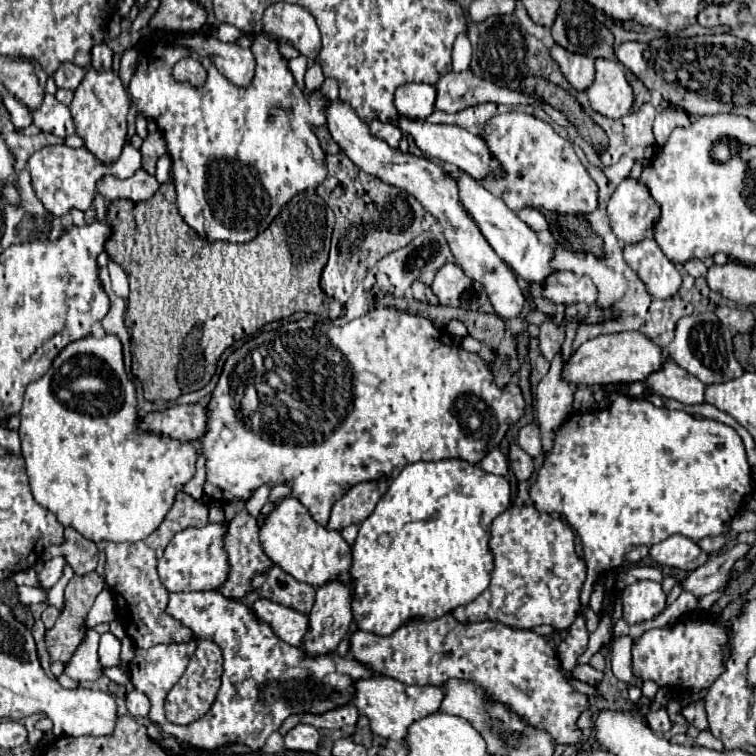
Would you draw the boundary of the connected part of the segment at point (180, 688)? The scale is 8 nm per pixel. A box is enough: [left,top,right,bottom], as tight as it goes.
[165,639,223,725]

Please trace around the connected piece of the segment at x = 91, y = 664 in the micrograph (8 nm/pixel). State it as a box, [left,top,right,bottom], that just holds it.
[65,629,101,683]

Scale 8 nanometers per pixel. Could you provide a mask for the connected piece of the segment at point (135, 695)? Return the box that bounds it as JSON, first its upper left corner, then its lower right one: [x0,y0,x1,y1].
[127,689,149,717]

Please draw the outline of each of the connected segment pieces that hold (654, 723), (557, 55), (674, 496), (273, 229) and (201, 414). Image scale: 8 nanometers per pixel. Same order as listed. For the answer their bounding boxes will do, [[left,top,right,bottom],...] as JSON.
[[647,707,671,735],[551,45,595,91],[531,395,751,606],[105,183,333,401],[139,403,209,441]]

